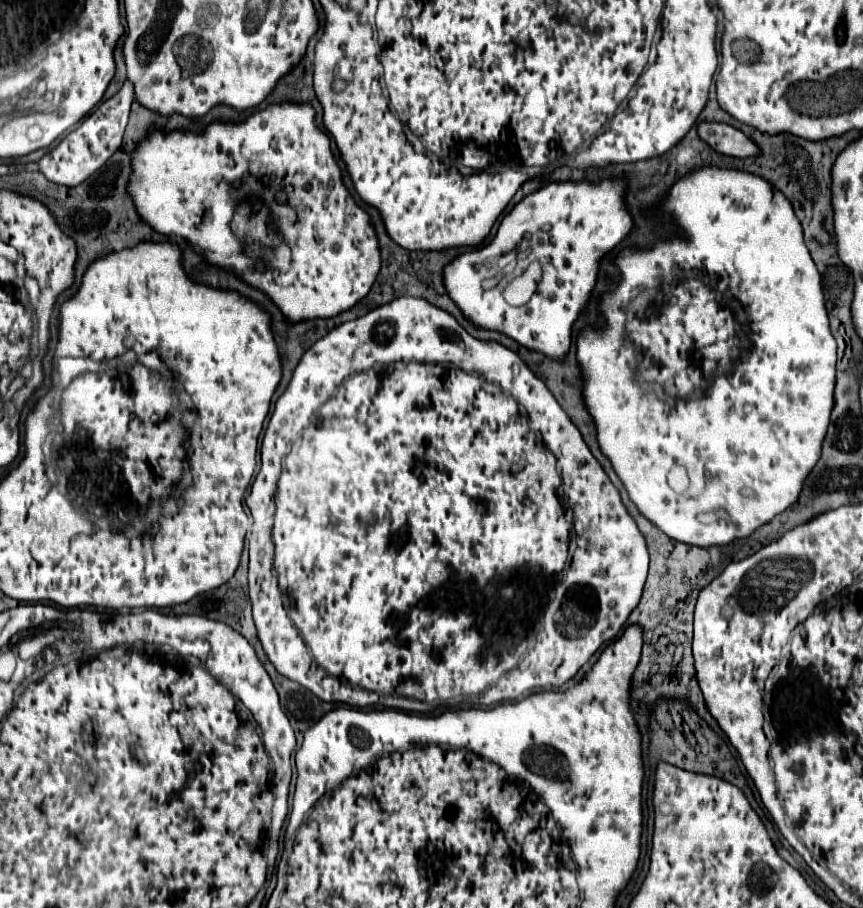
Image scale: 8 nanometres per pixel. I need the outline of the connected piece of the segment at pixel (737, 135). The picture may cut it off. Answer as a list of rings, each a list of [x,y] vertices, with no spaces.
[[[718,122],[700,124],[698,132],[702,140],[706,140],[714,150],[722,154],[736,158],[750,158],[760,154],[760,148],[742,130],[730,124],[718,124]]]

